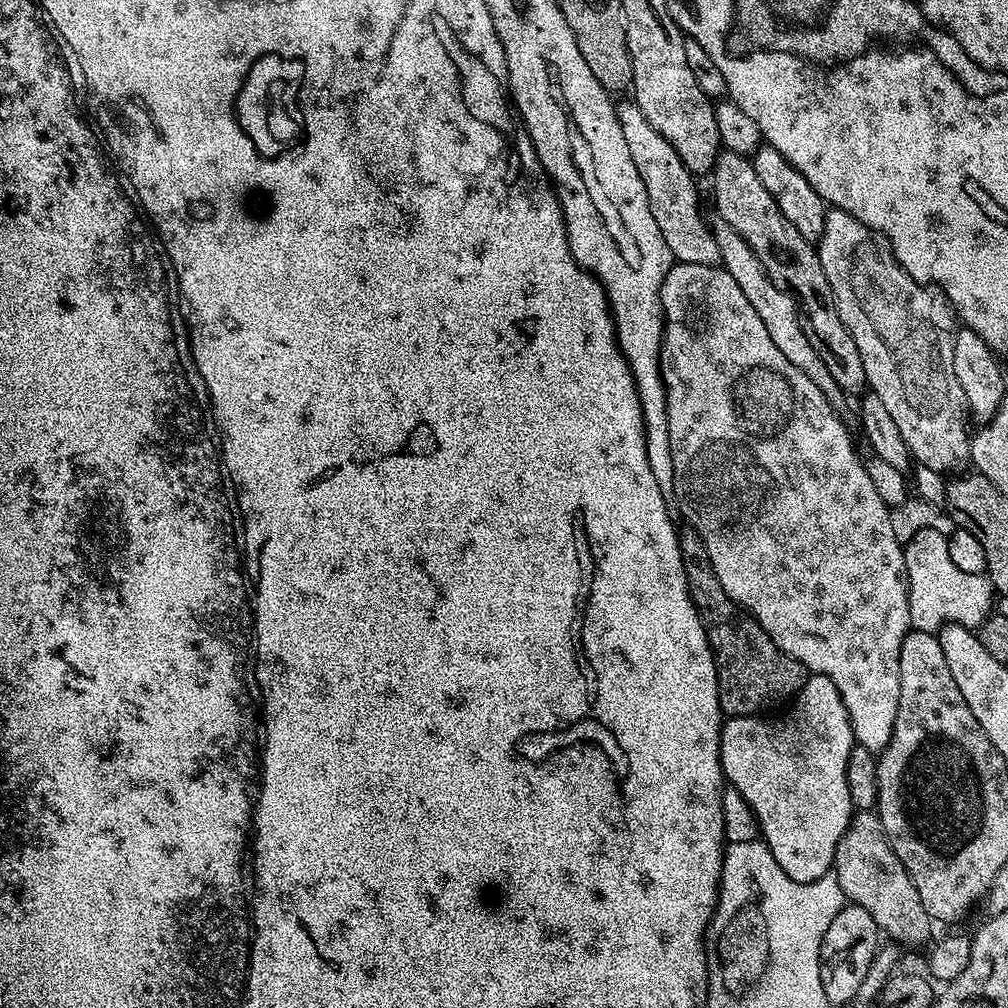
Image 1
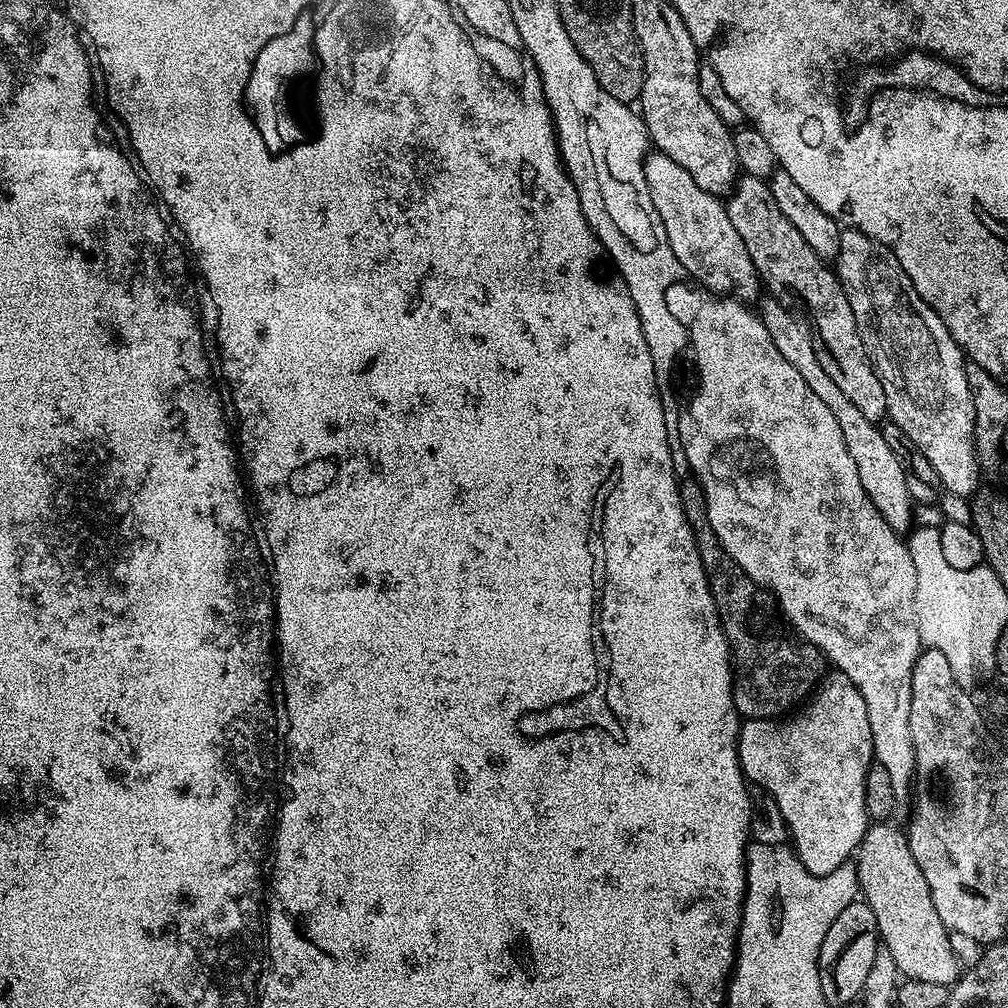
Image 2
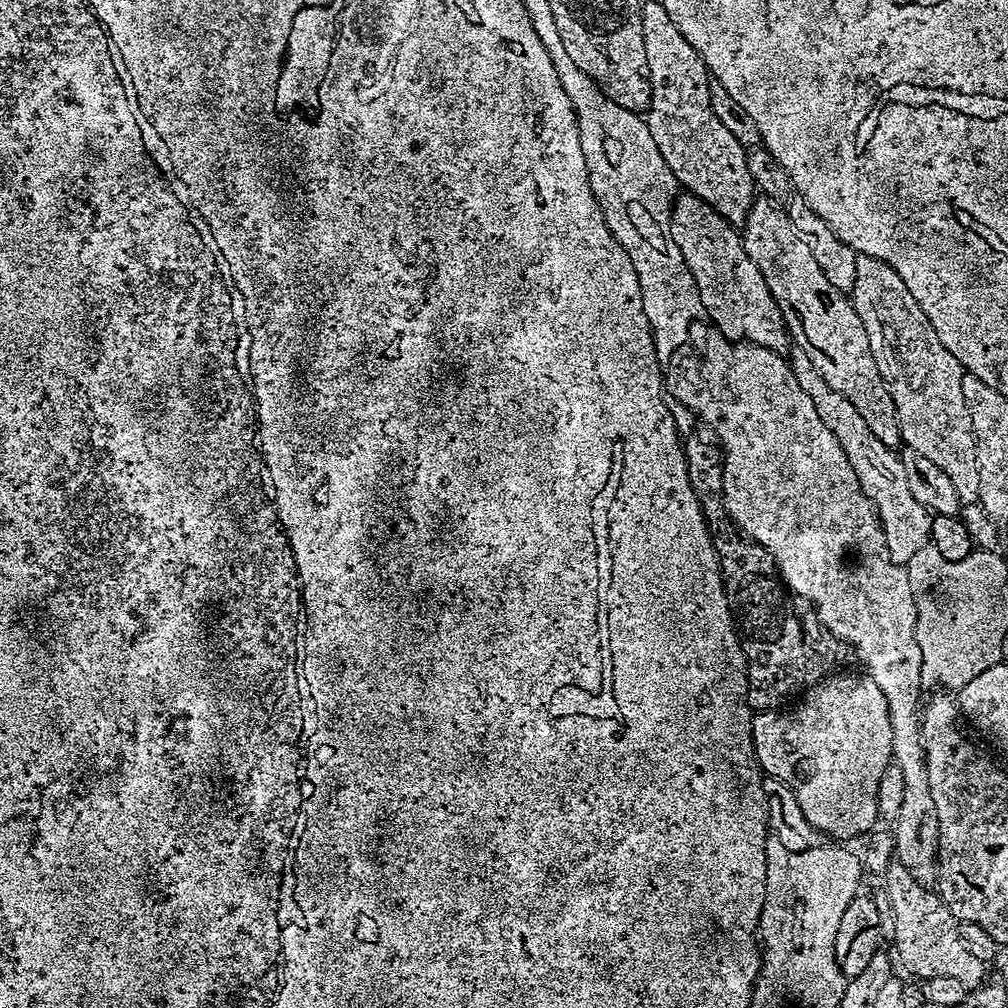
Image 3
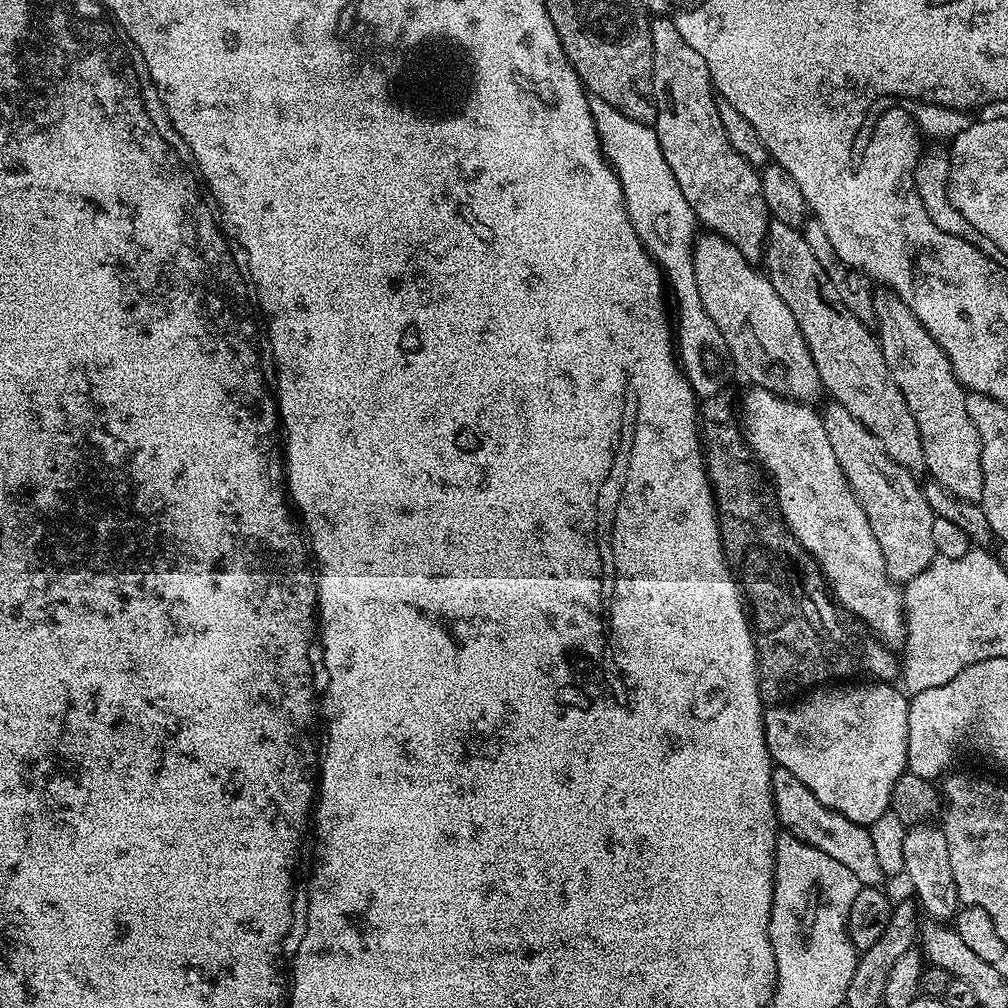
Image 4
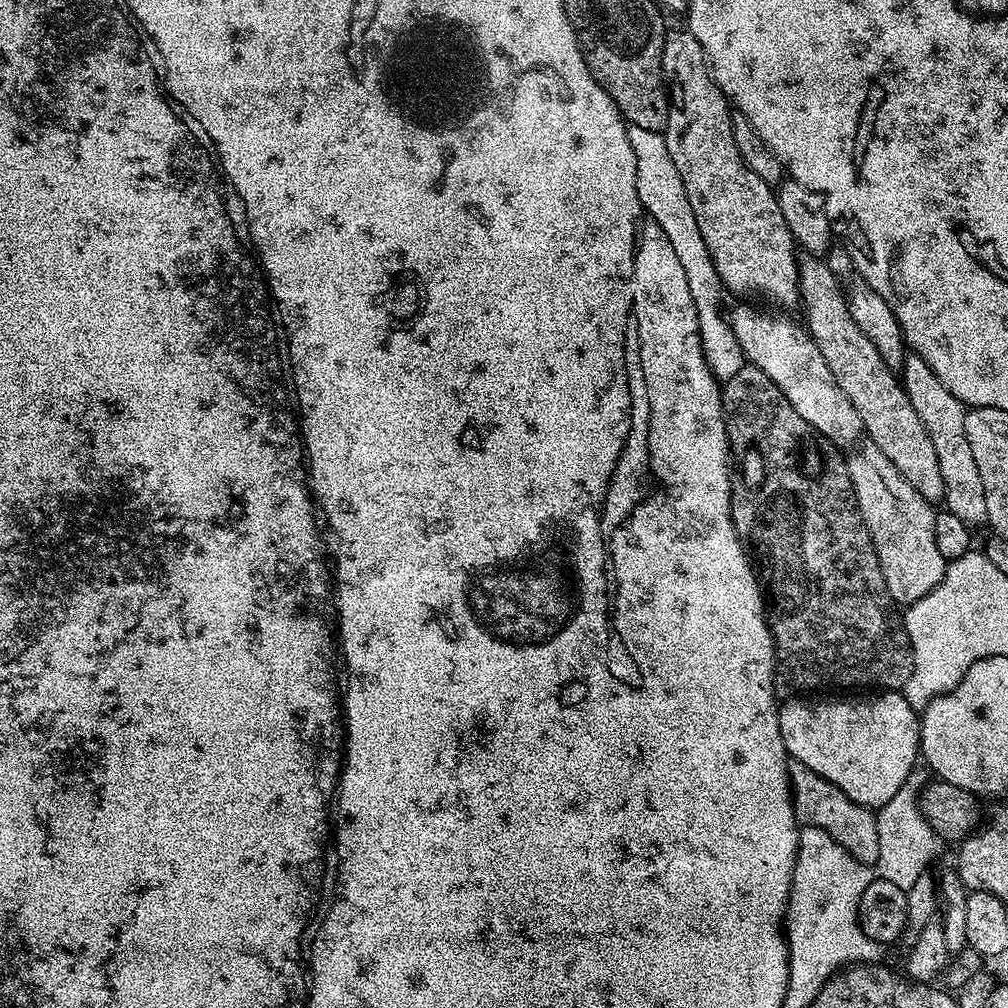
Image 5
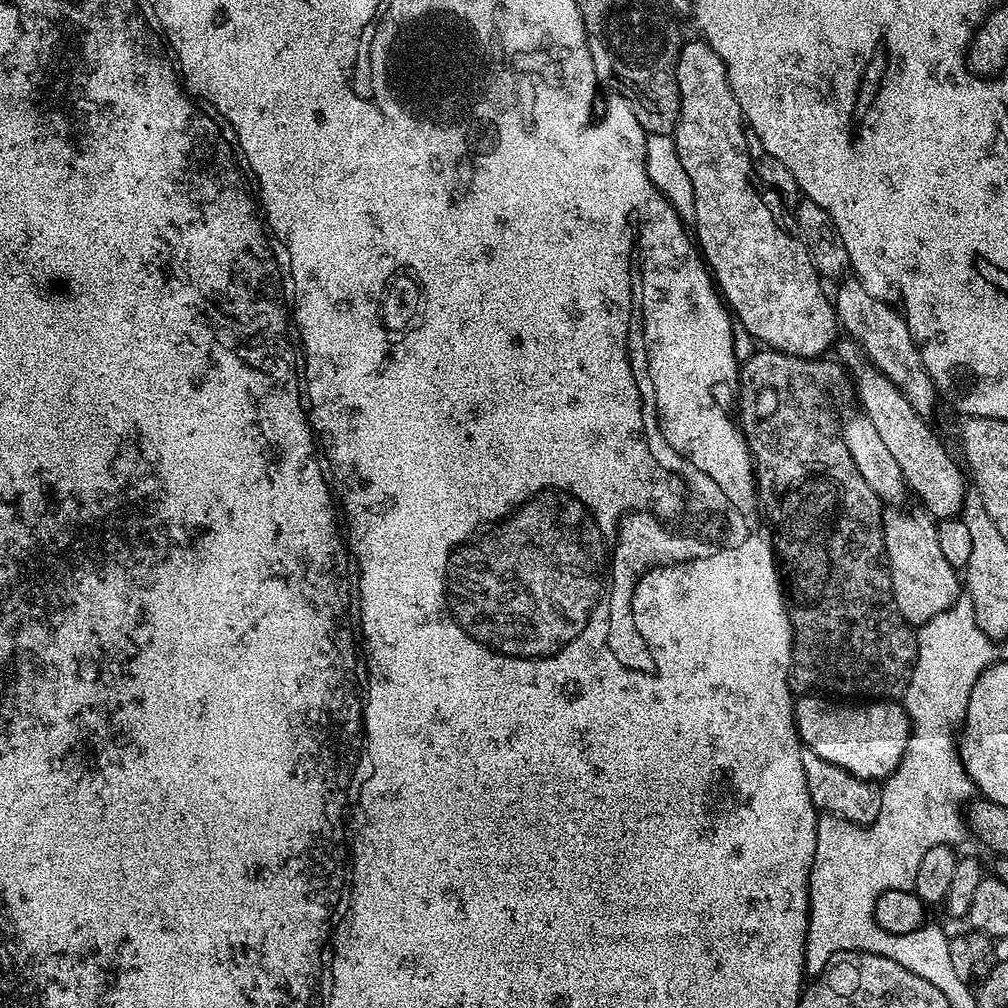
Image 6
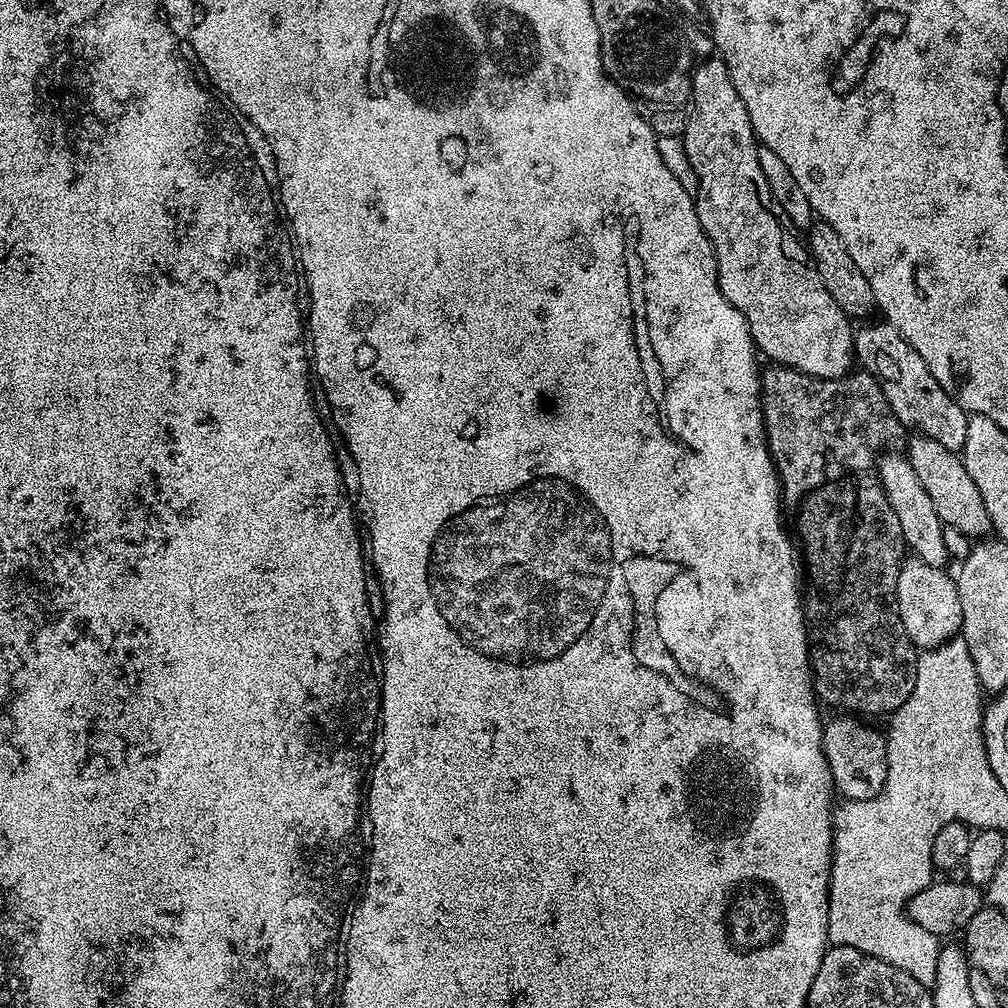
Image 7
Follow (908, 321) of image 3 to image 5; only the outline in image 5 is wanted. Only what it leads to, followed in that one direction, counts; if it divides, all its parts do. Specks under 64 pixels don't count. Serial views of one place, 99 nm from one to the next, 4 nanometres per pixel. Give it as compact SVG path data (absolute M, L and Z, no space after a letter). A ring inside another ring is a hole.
M905 355L902 383L910 398L910 406L914 406L918 418L922 418L922 426L926 426L926 434L930 434L934 442L934 454L938 454L938 466L942 469L943 503L947 511L958 514L958 518L970 526L987 525L986 490L982 490L982 474L978 474L978 462L974 462L970 438L966 438L966 406L954 398L942 382L938 382L938 374L934 374L918 355Z

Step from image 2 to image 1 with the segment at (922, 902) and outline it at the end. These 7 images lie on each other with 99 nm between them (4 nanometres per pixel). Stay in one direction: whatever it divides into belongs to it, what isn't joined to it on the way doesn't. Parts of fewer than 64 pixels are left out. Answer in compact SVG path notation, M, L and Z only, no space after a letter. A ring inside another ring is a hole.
M857 811L848 824L846 834L838 842L834 875L838 886L842 886L845 901L862 906L874 918L877 928L889 941L897 945L929 943L928 935L934 927L927 910L922 906L922 898L918 898L918 890L914 890L914 882L910 882L910 874L898 862L898 854L890 846L886 834L882 830L882 822L875 811Z

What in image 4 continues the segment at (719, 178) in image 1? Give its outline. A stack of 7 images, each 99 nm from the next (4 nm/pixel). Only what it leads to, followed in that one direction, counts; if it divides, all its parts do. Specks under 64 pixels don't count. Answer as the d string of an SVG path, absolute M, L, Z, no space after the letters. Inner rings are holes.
M772 220L768 225L768 239L762 248L762 264L766 269L768 281L778 290L778 298L790 306L794 318L804 335L806 346L814 358L814 366L818 366L818 376L823 391L832 395L833 401L839 402L882 446L882 450L895 464L905 468L907 472L920 474L925 471L922 454L922 438L918 434L918 426L914 422L914 414L910 414L910 406L906 406L906 398L902 398L902 390L890 378L890 370L886 366L886 358L880 349L879 339L868 333L869 325L859 320L838 298L838 290L834 290L834 282L822 270L822 262L814 258L810 246L806 246L806 238L800 228L792 228L781 220Z

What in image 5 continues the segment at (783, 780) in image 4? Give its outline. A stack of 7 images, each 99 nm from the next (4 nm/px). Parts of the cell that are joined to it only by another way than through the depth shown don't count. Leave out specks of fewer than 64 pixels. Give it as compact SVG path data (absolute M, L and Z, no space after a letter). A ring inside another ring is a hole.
M797 760L788 765L788 782L792 785L792 805L801 825L829 832L859 864L872 866L880 860L882 841L878 838L877 813L873 809L846 798L838 786L826 782L826 778L814 774L810 766L802 766Z

